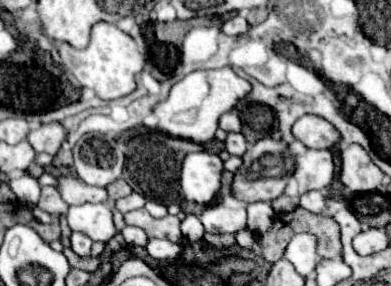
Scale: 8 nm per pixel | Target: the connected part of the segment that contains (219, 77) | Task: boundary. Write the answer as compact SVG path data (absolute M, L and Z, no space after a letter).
M231 67L213 69L213 71L193 71L171 87L167 101L159 103L153 109L153 113L159 119L161 131L203 145L215 137L215 131L219 127L219 117L223 113L229 113L239 99L249 95L249 91L251 83L239 77Z

